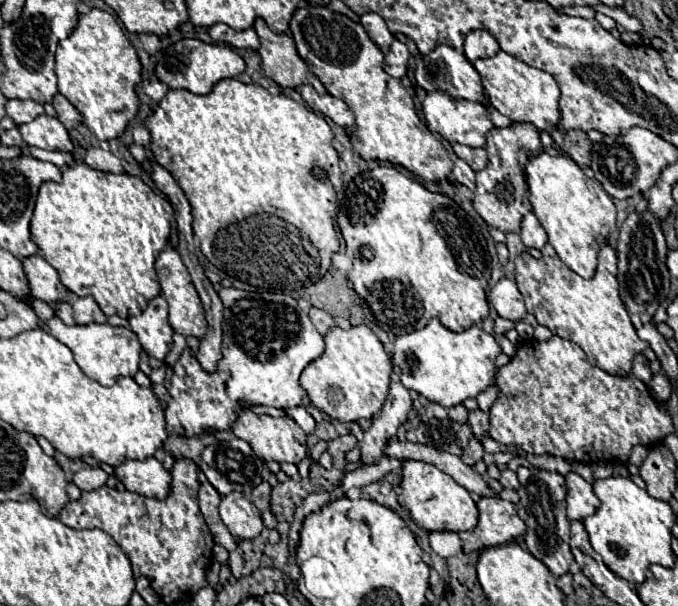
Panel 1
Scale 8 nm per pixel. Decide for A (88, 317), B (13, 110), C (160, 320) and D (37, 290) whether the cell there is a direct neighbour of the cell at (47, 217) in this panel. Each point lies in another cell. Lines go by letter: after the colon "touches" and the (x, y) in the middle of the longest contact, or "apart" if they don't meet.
A: touches (95, 301)
B: apart
C: touches (145, 308)
D: touches (56, 272)

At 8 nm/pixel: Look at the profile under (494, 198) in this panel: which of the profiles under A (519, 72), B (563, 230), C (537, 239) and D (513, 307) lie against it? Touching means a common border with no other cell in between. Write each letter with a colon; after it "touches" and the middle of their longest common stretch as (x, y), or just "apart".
A: touches (529, 123)
B: touches (526, 181)
C: touches (521, 221)
D: apart

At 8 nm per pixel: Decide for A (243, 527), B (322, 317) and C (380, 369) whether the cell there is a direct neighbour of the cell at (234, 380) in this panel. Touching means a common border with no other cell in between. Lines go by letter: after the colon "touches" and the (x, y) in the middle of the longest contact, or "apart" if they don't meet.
A: apart
B: touches (313, 324)
C: touches (305, 367)

